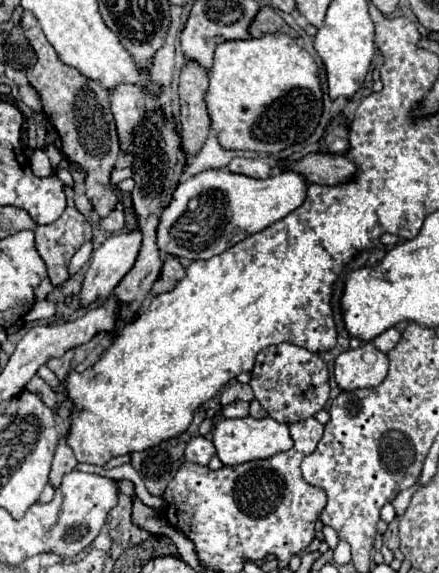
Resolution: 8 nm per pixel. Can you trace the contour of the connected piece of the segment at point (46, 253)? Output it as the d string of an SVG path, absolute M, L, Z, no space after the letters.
M65 208L55 222L35 228L35 248L55 288L69 280L69 262L87 240L91 240L91 224L77 208Z

